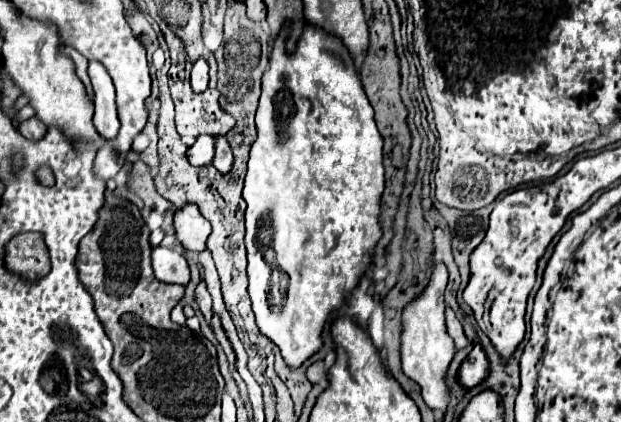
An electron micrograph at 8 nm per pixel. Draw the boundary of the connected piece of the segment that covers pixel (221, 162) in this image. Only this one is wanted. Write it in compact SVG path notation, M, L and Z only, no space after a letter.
M215 136L215 158L213 158L213 166L225 174L231 170L233 164L233 154L229 148L229 142L225 136Z

